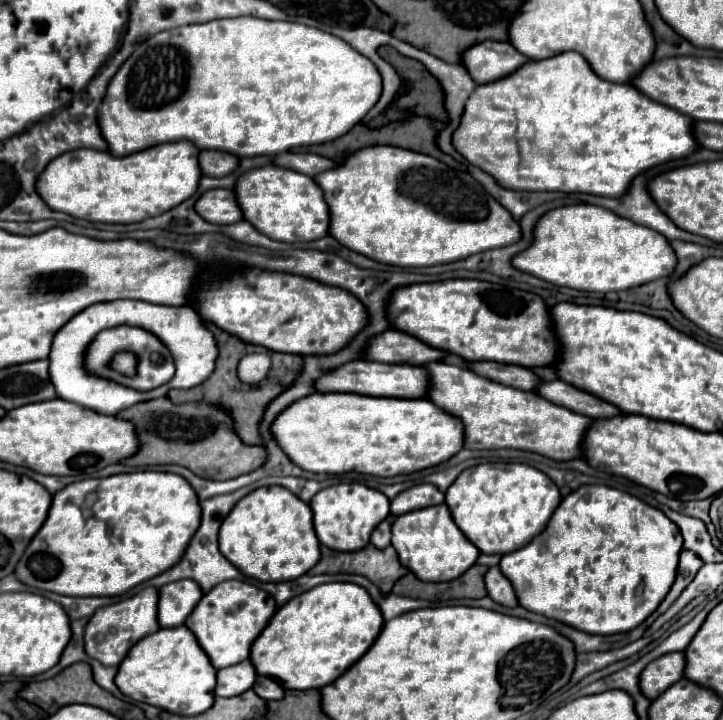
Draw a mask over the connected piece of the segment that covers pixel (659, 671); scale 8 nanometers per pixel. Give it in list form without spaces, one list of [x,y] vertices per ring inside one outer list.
[[[684,651],[658,657],[642,671],[642,679],[640,679],[642,693],[646,693],[648,699],[656,699],[670,685],[674,685],[684,677],[684,665],[686,665]]]

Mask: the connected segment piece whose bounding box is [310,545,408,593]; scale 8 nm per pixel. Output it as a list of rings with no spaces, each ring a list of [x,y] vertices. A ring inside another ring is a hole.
[[[372,545],[354,551],[340,553],[328,547],[322,547],[322,559],[310,573],[358,573],[368,577],[374,585],[378,585],[384,593],[390,593],[392,585],[408,573],[408,569],[398,563],[398,555],[394,547],[374,549]]]

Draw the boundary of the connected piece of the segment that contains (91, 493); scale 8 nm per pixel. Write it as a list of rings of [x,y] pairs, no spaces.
[[[136,471],[76,481],[52,497],[48,519],[14,573],[24,585],[42,591],[118,597],[174,567],[200,519],[198,495],[176,473]]]

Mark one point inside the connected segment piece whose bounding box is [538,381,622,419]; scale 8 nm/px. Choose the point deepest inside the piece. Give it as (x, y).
(584, 403)

